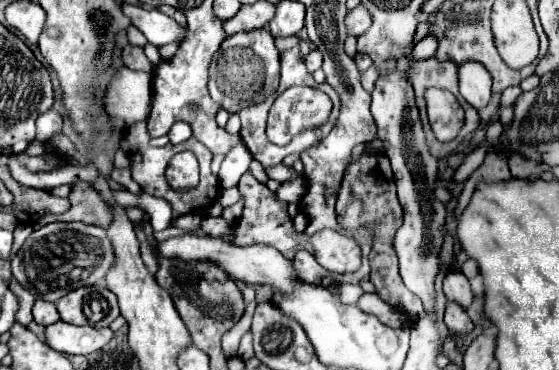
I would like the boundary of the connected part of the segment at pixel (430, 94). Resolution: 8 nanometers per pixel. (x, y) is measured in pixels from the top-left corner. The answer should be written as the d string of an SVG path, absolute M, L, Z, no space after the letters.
M430 87L424 93L430 127L438 141L452 141L464 123L464 111L456 97L444 89Z

